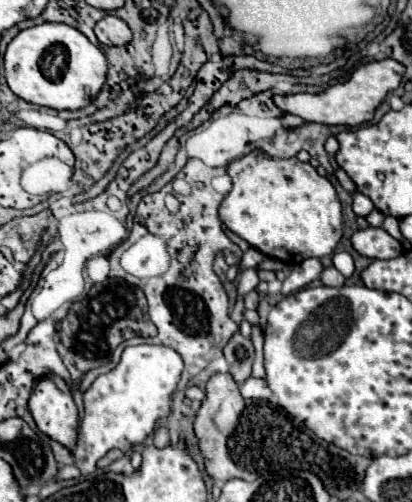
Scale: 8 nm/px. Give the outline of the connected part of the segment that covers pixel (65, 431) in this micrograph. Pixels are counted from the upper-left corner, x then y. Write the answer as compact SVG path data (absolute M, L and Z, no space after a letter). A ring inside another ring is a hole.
M56 374L36 382L28 408L40 432L72 448L78 436L78 410L70 394L70 386Z

